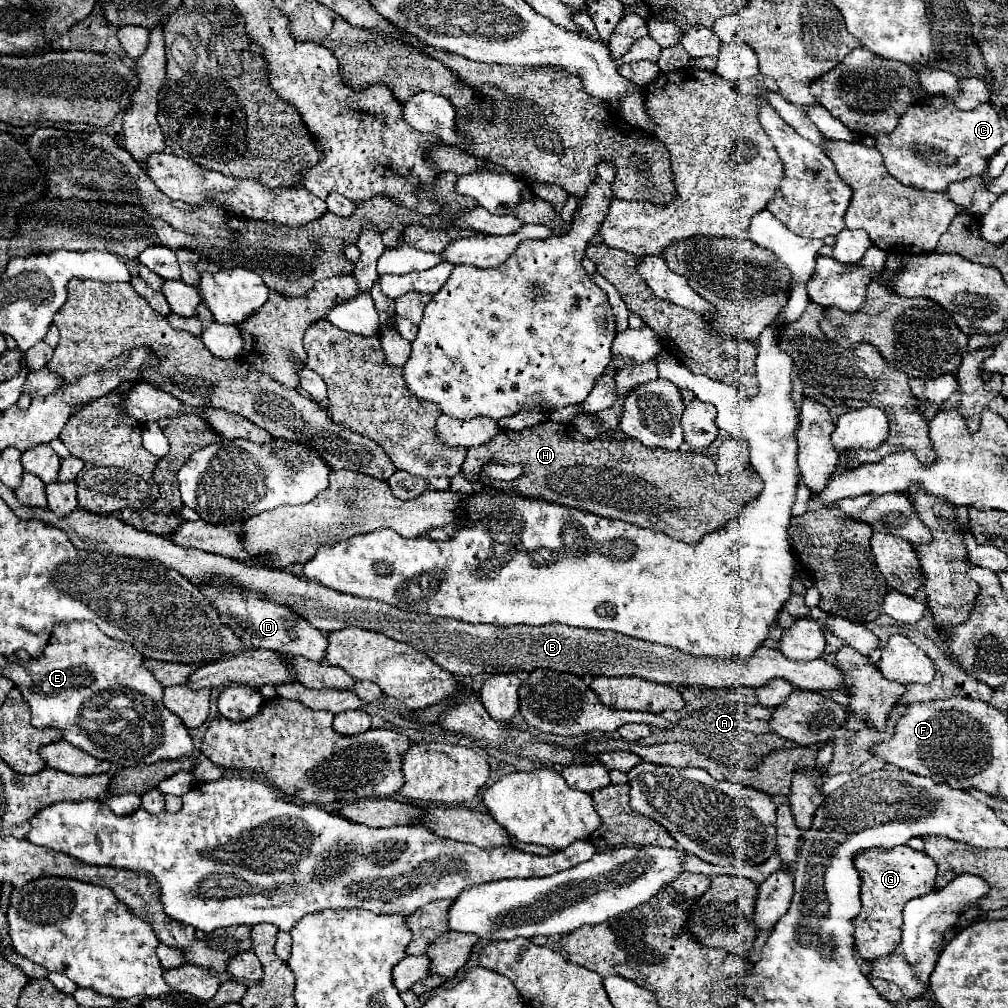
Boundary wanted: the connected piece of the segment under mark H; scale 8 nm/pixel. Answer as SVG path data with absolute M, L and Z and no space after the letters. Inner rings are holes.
M551 420L541 422L539 426L523 428L521 432L501 430L491 442L469 448L467 458L461 466L461 476L469 482L483 482L499 490L517 490L523 496L535 496L535 498L543 498L547 502L555 502L561 506L587 510L603 518L623 520L629 524L637 524L641 528L653 528L675 540L683 540L689 544L699 542L705 534L725 526L731 518L737 518L739 510L743 510L743 506L751 498L755 498L755 494L763 488L763 480L753 468L733 470L721 476L715 468L715 458L707 454L647 448L639 440L633 440L633 438L625 438L625 440L603 440L603 438L589 440L585 436L577 438L577 432L569 424L555 424ZM489 462L497 462L503 466L519 464L523 468L523 474L515 478L513 482L485 478L481 470Z

